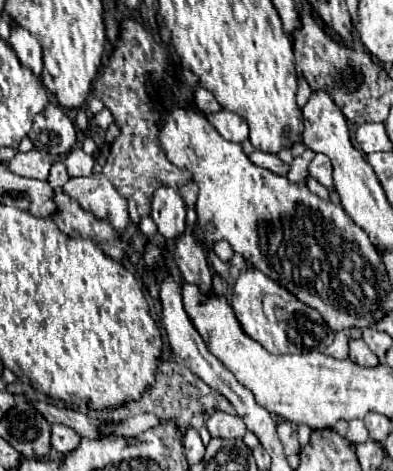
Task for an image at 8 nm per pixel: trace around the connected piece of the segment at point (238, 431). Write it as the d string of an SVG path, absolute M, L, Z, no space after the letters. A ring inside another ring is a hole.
M215 412L209 416L211 438L243 438L245 432L245 422L239 416L231 416L225 412Z

